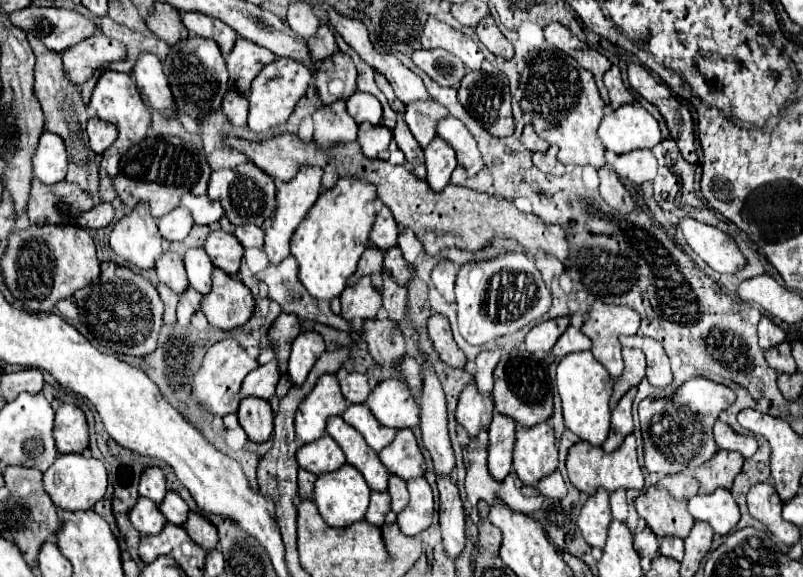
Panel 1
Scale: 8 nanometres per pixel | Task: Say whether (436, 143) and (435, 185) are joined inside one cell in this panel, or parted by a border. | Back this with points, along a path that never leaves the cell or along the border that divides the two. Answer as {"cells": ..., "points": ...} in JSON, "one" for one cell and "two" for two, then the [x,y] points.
{"cells":"one","points":[[442,151]]}

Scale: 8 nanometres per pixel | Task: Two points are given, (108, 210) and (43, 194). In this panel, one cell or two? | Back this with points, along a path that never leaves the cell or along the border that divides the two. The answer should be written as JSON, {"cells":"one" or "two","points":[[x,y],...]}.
{"cells":"two","points":[[77,224],[78,217],[80,217],[82,213],[86,213],[86,211],[92,209],[92,207],[94,207],[94,205],[97,204],[97,202]]}

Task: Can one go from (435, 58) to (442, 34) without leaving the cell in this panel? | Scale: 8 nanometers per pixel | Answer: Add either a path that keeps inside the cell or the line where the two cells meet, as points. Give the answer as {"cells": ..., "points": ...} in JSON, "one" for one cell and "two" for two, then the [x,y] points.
{"cells":"two","points":[[421,48],[427,50],[433,48],[445,49],[447,52],[459,57],[468,71]]}

